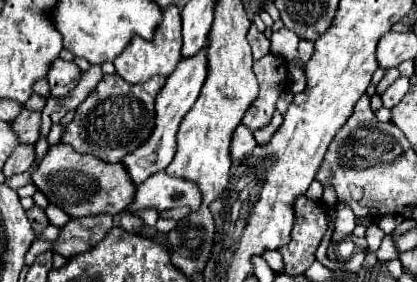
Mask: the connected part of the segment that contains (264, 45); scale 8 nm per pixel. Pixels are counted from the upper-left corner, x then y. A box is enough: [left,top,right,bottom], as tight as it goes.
[247,24,271,60]

